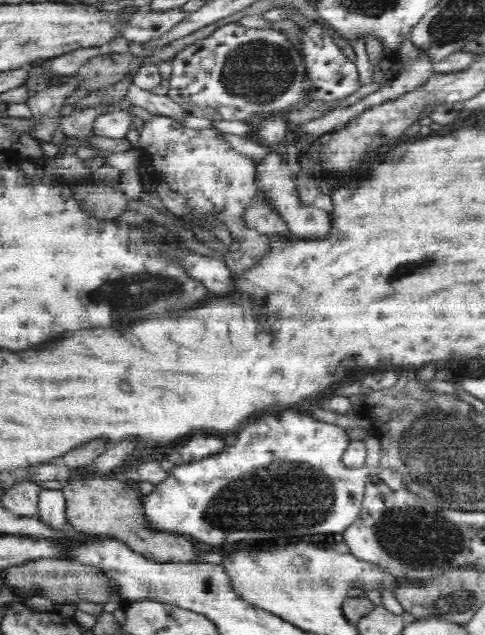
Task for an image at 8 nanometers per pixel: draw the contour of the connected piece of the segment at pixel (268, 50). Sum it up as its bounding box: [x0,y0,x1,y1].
[168,23,309,126]

